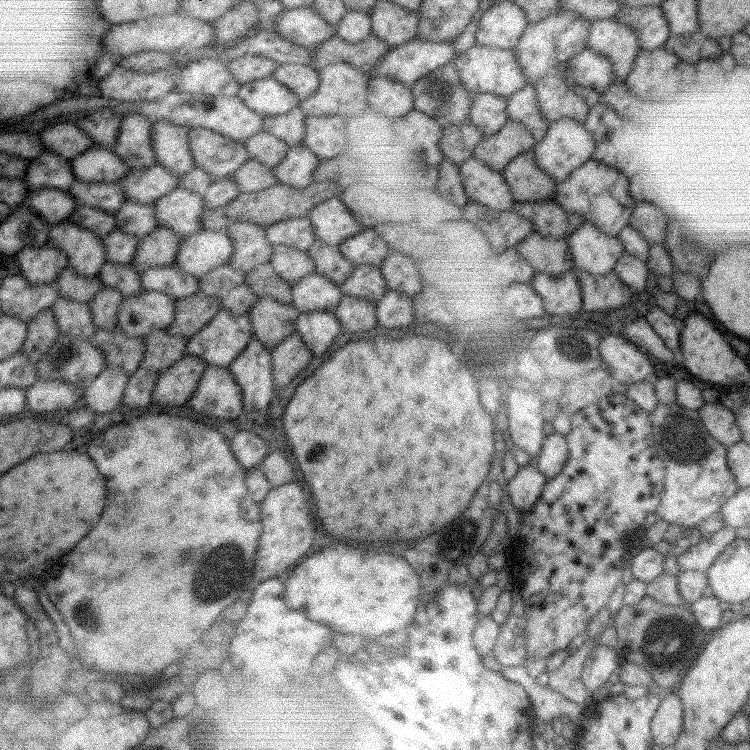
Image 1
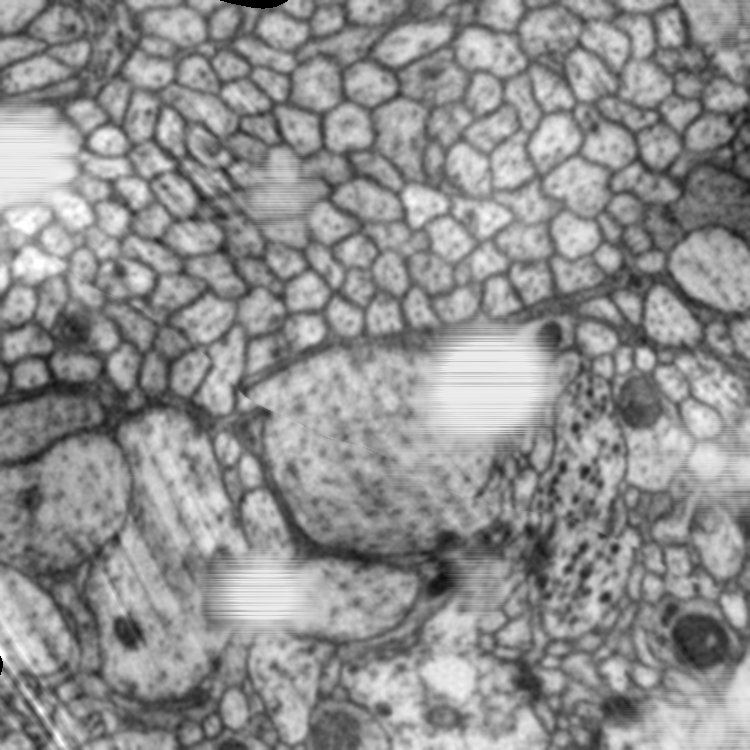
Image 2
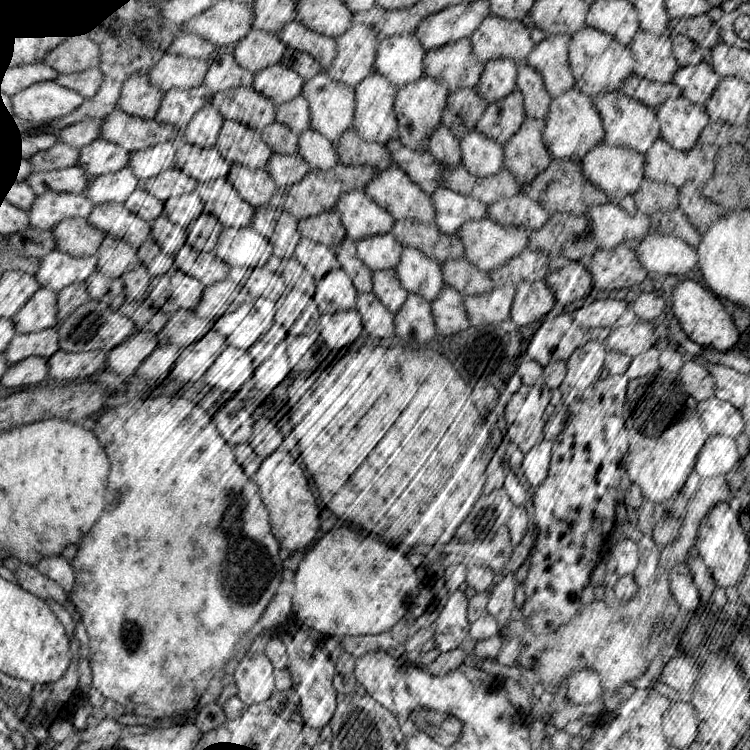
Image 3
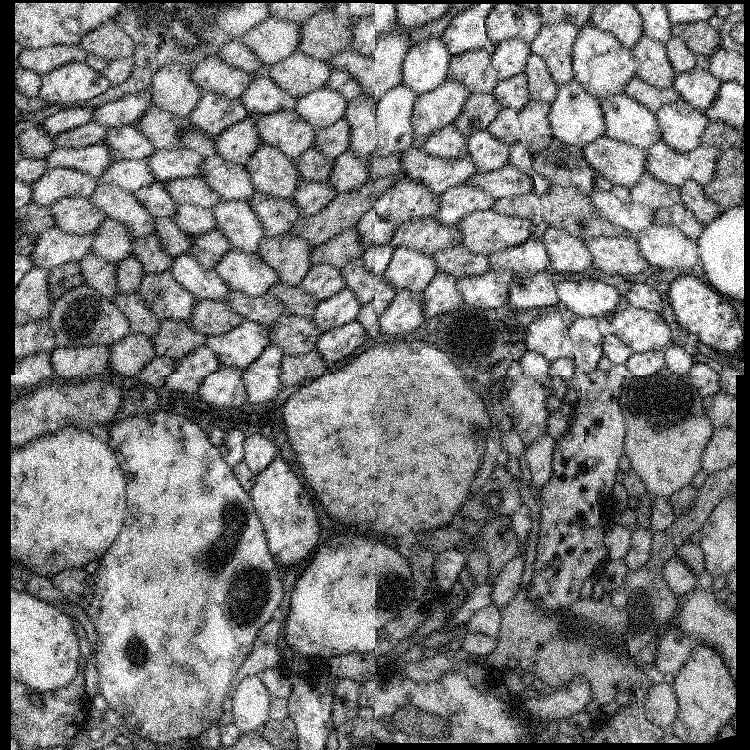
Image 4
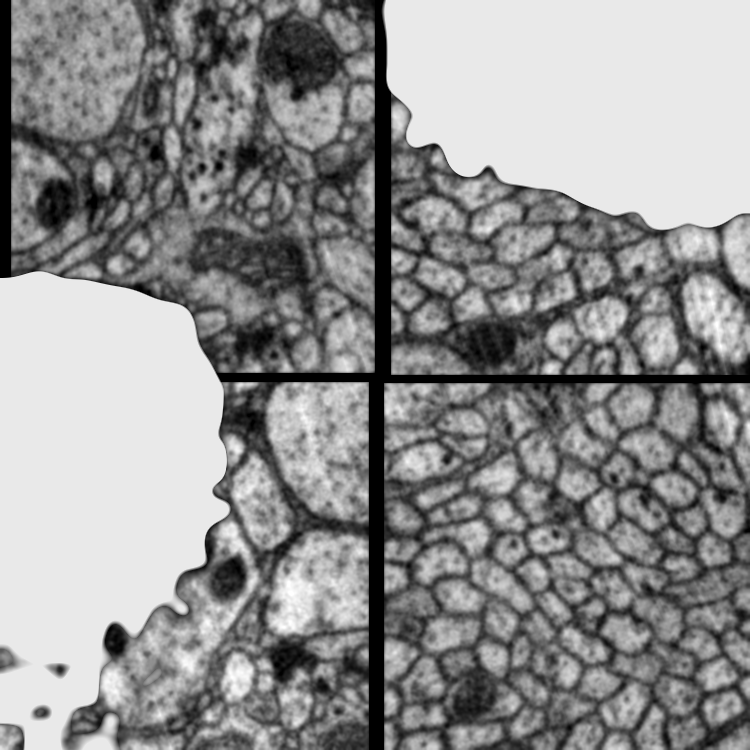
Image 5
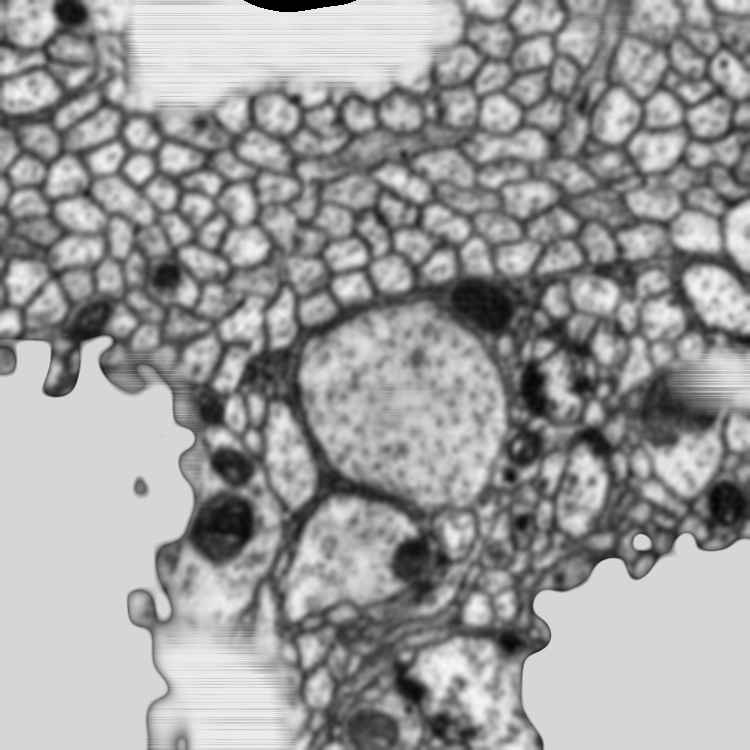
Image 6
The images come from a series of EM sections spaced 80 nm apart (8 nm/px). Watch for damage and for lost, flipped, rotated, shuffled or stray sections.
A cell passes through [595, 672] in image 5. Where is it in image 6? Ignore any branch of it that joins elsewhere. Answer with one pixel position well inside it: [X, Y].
[217, 302]

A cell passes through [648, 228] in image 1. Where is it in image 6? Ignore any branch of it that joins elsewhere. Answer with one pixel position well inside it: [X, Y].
[684, 178]

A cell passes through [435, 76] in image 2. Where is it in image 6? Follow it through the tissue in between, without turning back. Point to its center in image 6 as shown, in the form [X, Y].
[498, 41]

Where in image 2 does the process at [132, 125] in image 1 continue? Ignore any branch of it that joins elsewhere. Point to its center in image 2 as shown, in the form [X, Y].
[140, 122]

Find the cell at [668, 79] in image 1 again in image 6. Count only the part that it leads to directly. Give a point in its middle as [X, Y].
[688, 63]

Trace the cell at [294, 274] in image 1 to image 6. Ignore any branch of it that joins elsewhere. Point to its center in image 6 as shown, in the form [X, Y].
[339, 223]

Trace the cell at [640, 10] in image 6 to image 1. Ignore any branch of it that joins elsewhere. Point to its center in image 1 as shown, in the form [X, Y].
[614, 39]

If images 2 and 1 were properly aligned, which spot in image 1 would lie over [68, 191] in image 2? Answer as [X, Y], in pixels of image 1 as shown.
[82, 221]

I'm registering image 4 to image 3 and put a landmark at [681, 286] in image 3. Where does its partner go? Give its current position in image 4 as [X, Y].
[681, 284]

